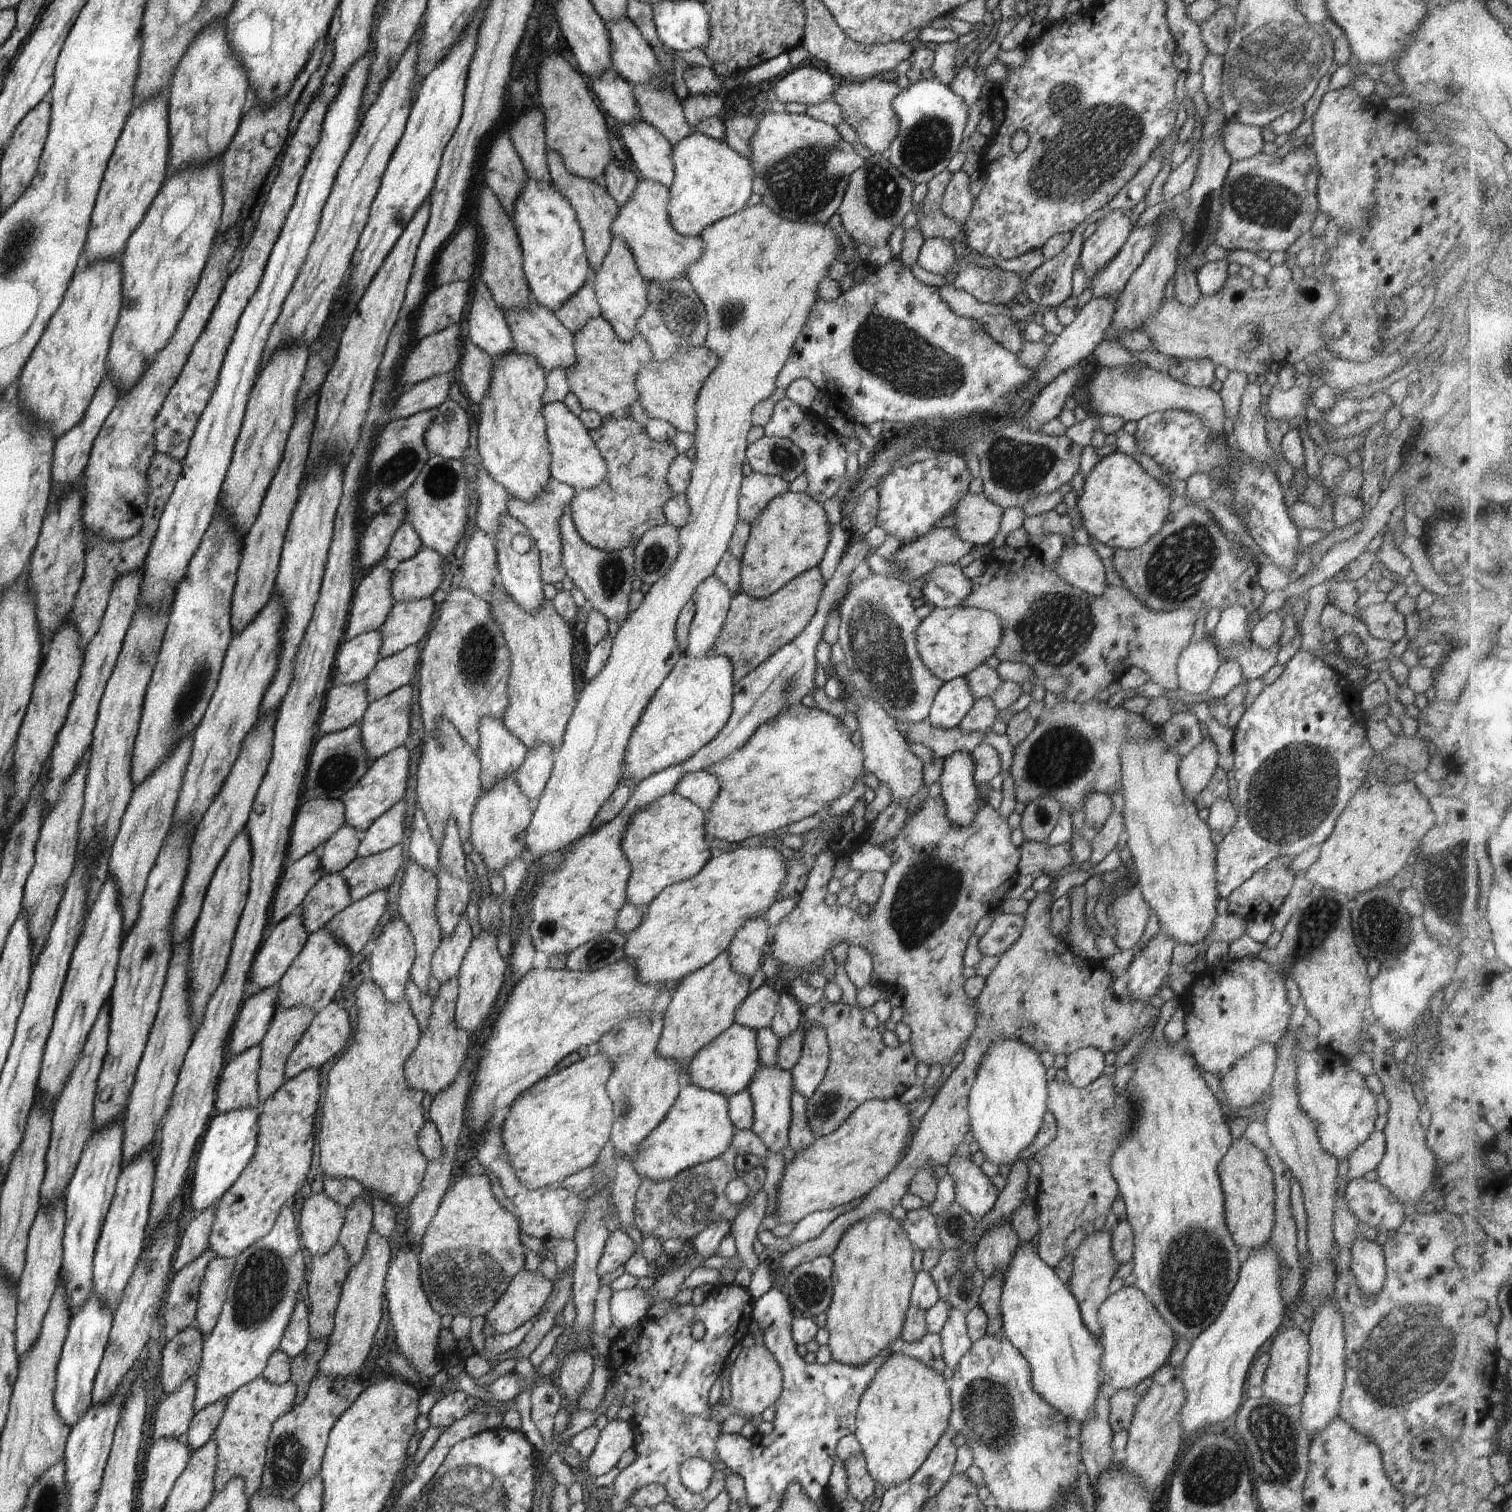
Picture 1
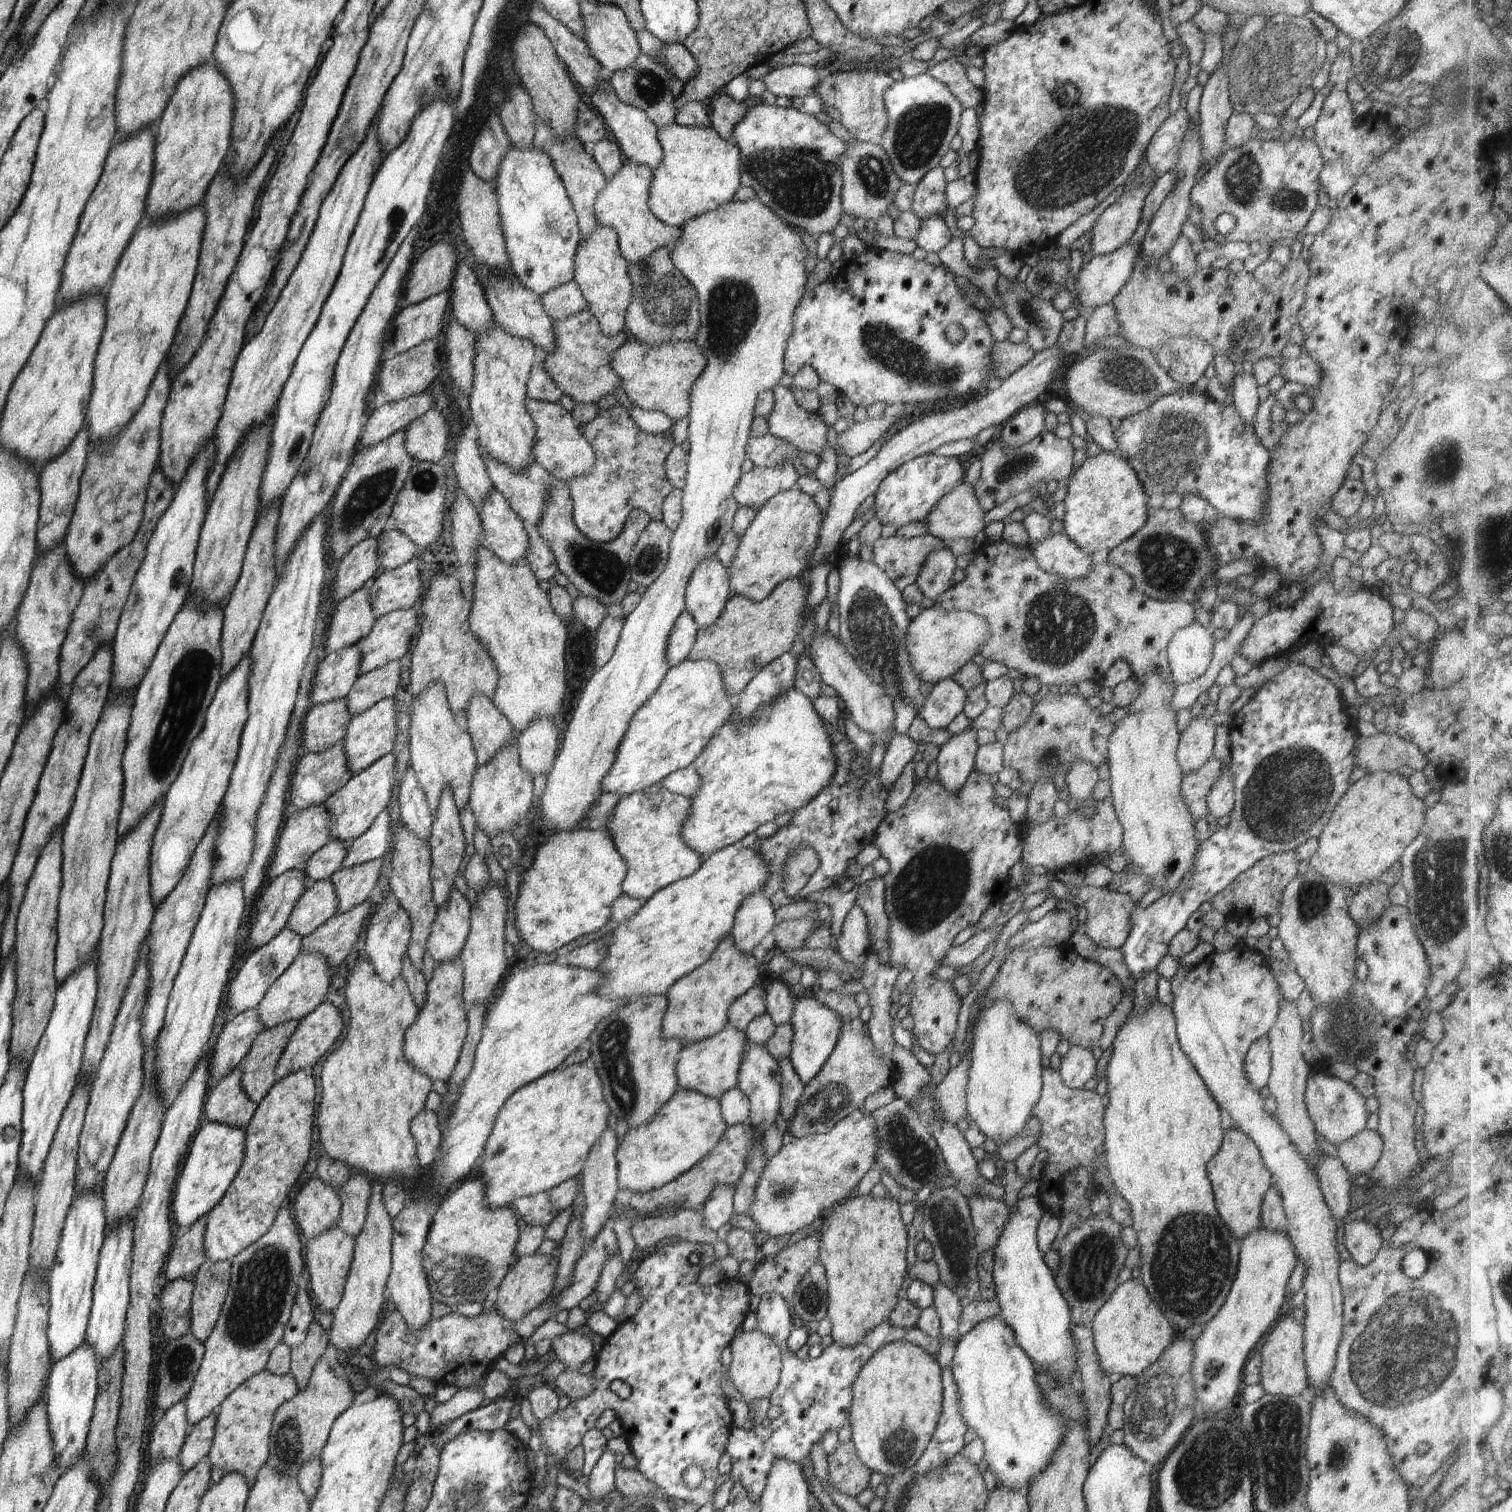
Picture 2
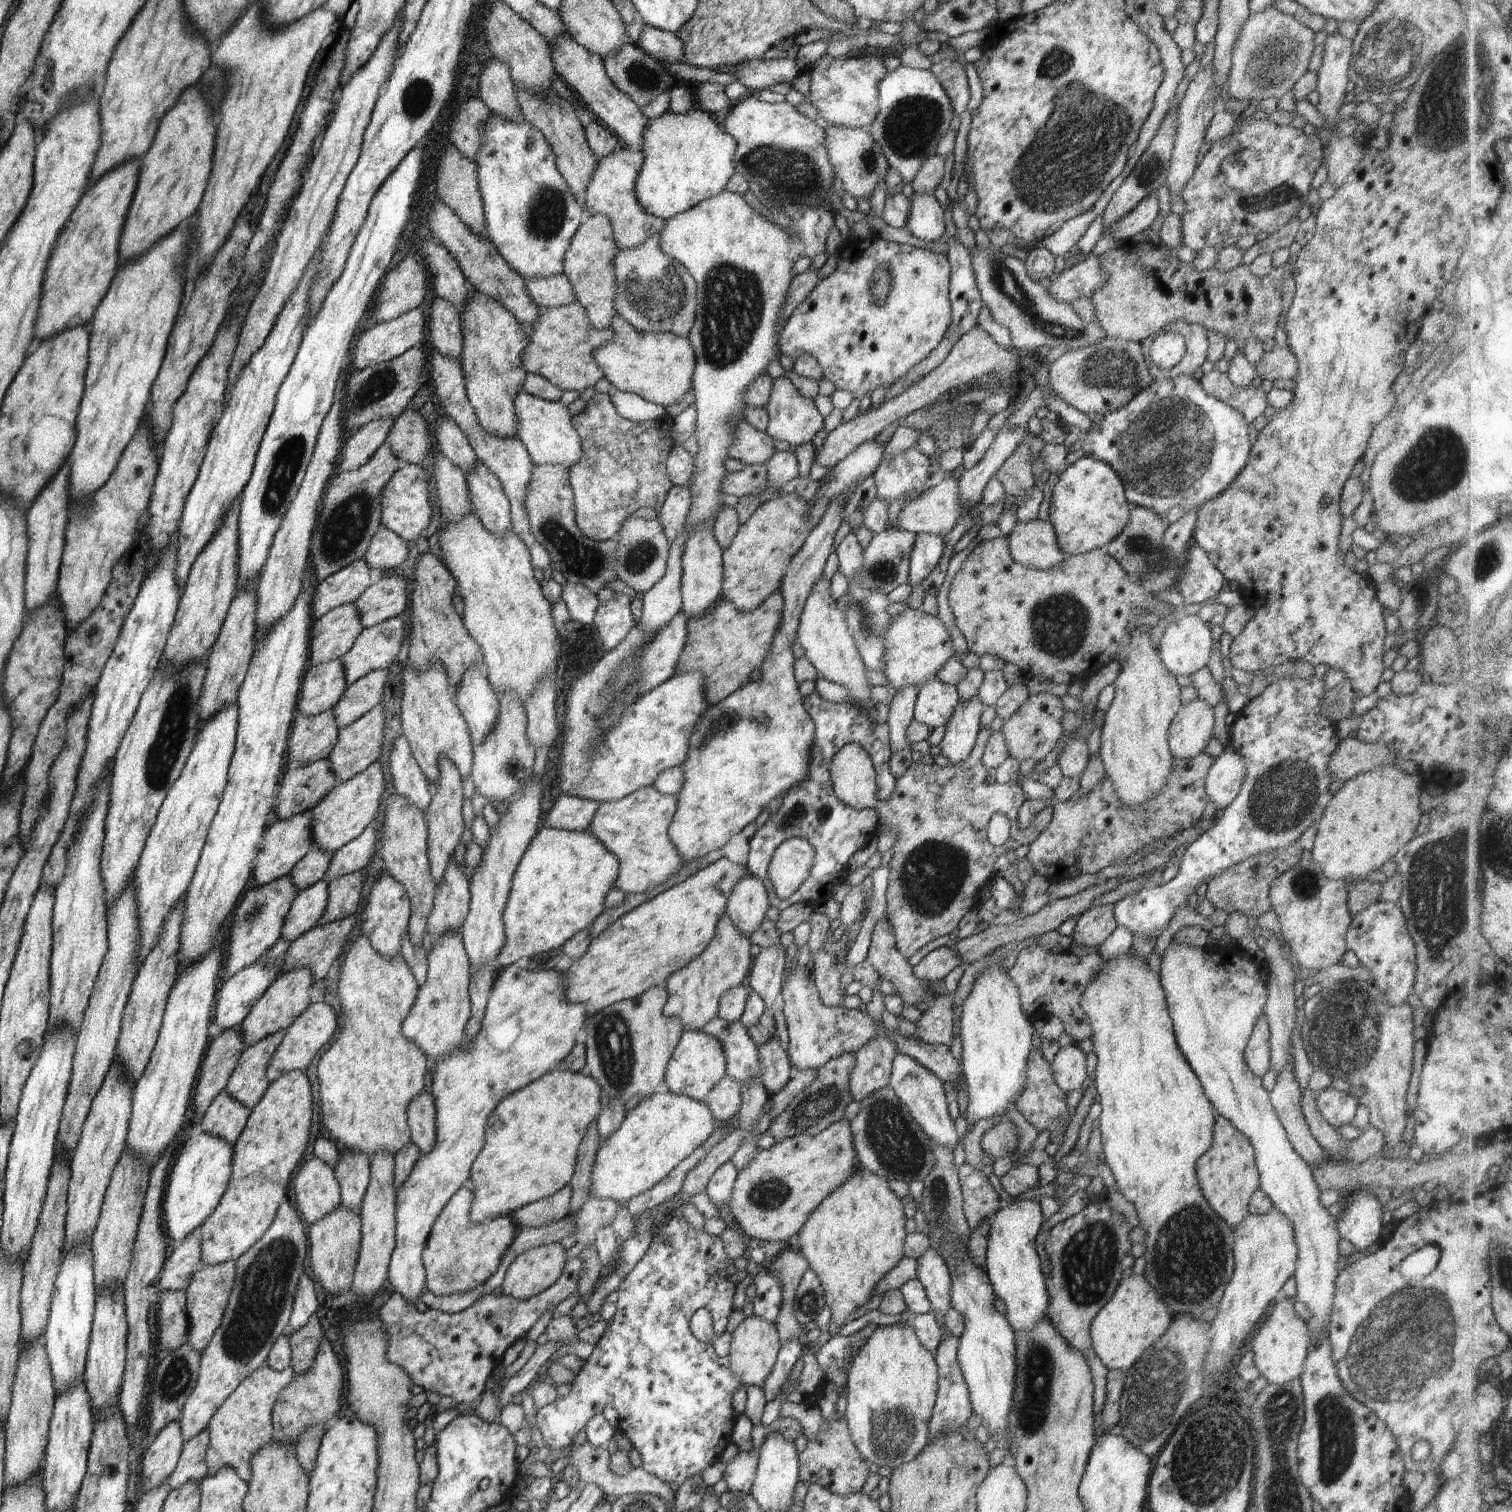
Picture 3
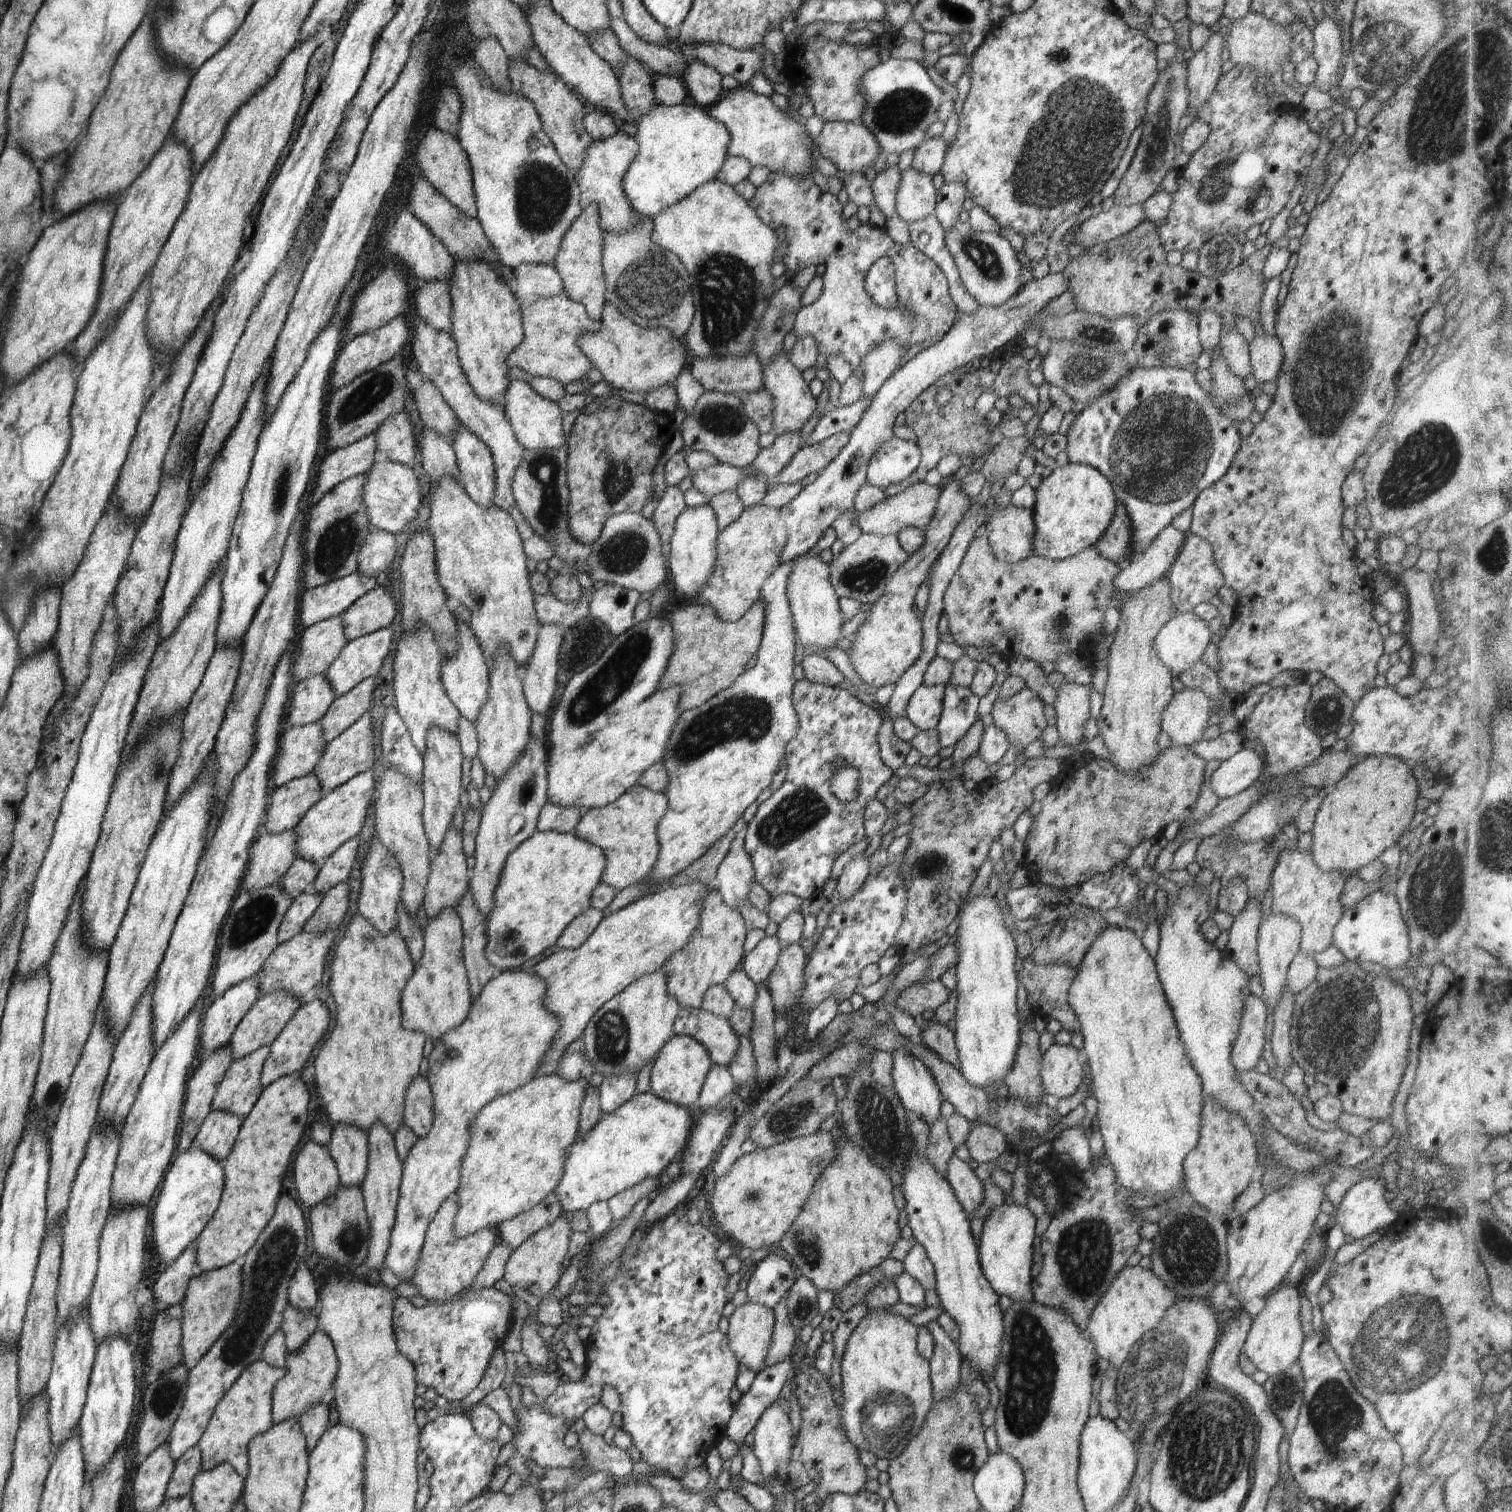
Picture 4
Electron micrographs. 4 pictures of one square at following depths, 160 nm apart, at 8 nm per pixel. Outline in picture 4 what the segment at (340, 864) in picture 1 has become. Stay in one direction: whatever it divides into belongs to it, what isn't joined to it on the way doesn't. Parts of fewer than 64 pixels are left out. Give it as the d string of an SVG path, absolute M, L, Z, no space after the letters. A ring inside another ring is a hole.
M296 858L276 886L280 886L291 899L296 898L306 890L308 884L314 882L318 871L319 864Z

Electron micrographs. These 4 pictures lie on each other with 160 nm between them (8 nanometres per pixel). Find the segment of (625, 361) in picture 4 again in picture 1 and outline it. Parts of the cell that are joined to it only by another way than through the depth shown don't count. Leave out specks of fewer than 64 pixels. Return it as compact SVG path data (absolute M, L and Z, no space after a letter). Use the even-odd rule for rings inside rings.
M686 348L664 362L652 360L635 374L637 400L650 419L664 419L677 431L689 432L692 436L696 422L695 402L708 375L716 368L719 358L709 348Z

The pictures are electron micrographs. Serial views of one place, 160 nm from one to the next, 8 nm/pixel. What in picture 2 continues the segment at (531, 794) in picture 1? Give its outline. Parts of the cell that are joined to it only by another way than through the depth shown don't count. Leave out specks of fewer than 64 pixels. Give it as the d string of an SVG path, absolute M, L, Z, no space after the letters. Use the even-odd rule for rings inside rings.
M534 717L533 721L516 734L520 764L535 777L548 774L560 749L556 718Z

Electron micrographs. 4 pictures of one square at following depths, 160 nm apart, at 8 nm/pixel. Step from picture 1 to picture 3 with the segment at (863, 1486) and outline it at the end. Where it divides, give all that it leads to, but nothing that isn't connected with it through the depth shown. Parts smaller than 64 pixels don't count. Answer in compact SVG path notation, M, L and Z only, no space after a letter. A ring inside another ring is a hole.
M836 1411L829 1421L822 1421L815 1439L810 1439L798 1455L800 1461L799 1480L806 1485L816 1483L841 1497L860 1493L869 1475L869 1463L858 1452L852 1442L846 1419Z

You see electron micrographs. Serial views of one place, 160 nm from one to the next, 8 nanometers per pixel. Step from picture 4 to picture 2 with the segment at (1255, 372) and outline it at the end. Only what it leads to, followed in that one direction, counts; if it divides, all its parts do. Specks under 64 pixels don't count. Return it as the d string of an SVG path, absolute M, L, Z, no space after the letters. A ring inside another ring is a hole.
M1304 350L1295 359L1280 359L1279 375L1286 381L1293 380L1305 386L1316 386L1321 381L1319 365Z

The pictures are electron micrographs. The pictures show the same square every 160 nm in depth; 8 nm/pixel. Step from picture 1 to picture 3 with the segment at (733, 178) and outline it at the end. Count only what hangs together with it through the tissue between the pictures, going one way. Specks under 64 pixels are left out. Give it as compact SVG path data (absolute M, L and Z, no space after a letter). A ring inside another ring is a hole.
M696 106L688 112L675 113L670 110L658 118L649 119L643 130L643 163L635 180L635 195L644 210L655 217L667 221L699 202L713 197L725 190L726 183L735 173L733 156L736 141L720 126L715 118L702 108Z

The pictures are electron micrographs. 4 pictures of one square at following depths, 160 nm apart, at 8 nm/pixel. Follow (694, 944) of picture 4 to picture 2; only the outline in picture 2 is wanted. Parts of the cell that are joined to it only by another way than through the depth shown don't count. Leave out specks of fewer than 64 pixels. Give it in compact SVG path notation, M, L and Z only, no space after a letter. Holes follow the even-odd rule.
M728 933L702 966L680 977L668 990L667 1009L661 1026L662 1036L665 1039L677 1038L684 1046L724 1030L728 1024L727 1006L754 987L756 978L758 969L752 952L740 952L735 947L733 936Z

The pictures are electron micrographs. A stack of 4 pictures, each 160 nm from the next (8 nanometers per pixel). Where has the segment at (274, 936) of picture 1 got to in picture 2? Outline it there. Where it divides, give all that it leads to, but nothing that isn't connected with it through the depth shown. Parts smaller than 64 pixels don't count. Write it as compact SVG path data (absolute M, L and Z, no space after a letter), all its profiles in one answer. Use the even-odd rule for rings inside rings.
M288 927L280 931L268 944L261 946L259 949L254 949L246 961L240 966L236 976L232 978L228 984L228 994L224 996L224 1006L226 1006L226 1014L230 1016L256 1009L260 1001L264 998L267 990L272 986L273 982L296 960L296 957L301 953L301 937Z

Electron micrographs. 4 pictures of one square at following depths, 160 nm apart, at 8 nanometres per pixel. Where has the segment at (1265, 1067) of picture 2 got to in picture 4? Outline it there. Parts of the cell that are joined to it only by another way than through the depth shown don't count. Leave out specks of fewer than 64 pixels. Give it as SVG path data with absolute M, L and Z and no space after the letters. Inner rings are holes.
M1254 995L1244 1000L1244 1014L1240 1032L1232 1046L1232 1064L1240 1072L1254 1070L1263 1058L1262 1050L1266 1042L1267 1008L1261 998Z

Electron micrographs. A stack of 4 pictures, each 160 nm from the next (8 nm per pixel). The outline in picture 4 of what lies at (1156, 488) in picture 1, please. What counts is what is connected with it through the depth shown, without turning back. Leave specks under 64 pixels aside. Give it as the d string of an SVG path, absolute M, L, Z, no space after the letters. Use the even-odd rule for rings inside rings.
M1072 462L1062 468L1056 467L1036 489L1033 508L1036 538L1032 540L1034 555L1063 560L1097 545L1116 514L1116 506L1114 488L1100 470Z

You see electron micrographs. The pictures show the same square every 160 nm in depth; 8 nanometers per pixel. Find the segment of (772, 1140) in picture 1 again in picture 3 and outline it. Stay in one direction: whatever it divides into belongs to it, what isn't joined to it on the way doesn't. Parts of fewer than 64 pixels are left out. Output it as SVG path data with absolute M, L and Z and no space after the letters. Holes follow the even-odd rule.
M716 1017L704 1023L700 1031L713 1036L723 1046L726 1073L738 1084L752 1077L759 1078L761 1064L758 1047L741 1021L728 1022Z

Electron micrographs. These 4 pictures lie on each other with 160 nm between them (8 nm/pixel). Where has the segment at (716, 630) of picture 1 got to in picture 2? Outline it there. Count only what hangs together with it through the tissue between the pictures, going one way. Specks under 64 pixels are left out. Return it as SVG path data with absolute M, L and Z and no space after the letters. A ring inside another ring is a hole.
M714 554L695 566L685 590L685 610L704 628L717 621L730 595L728 569Z

